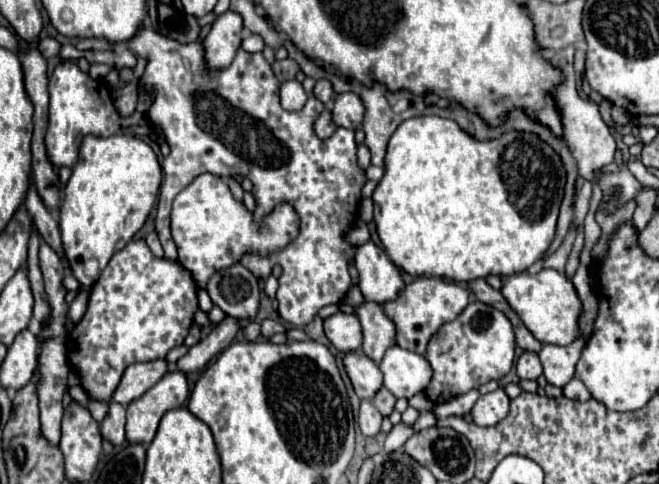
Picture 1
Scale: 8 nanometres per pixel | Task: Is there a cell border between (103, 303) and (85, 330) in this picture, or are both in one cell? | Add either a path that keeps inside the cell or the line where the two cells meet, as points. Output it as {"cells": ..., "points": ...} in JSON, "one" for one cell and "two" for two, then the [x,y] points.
{"cells":"one","points":[[85,320]]}

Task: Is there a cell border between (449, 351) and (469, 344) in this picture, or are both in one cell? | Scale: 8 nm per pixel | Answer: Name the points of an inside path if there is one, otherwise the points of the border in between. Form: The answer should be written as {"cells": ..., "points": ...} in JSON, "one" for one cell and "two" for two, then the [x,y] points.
{"cells":"one","points":[[459,350]]}

